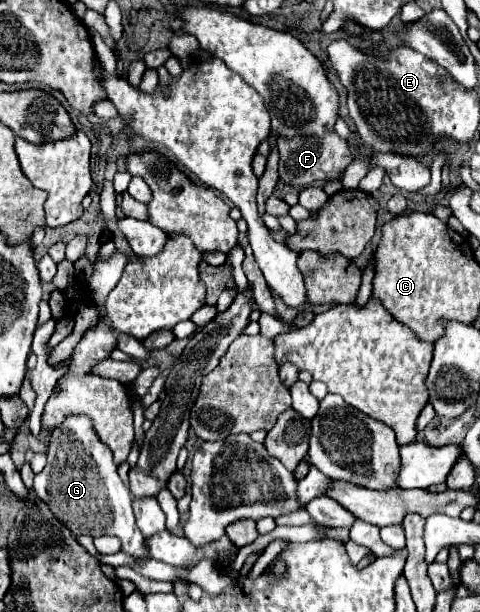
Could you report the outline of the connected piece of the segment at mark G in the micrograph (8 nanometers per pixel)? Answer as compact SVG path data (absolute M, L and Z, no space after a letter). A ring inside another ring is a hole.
M65 417L65 421L53 429L49 435L47 465L35 475L33 491L75 535L115 535L121 539L125 553L145 557L145 539L135 525L131 509L133 495L117 475L113 453L109 453L109 447L93 433L93 421L89 421L89 417Z

